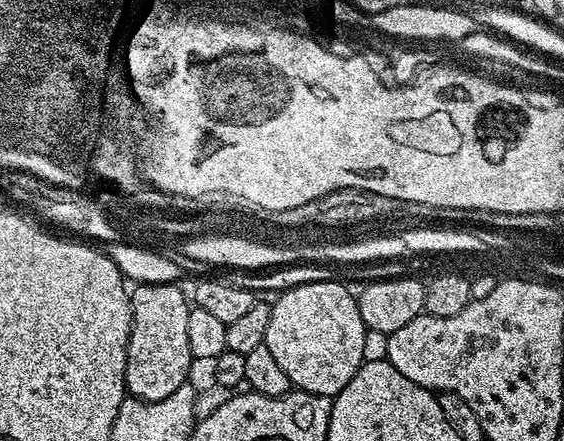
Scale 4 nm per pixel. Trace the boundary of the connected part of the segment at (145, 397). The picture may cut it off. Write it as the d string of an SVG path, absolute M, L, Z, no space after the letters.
M146 283L131 291L132 327L126 356L125 391L140 401L156 402L189 381L194 359L190 352L190 298L170 283Z

